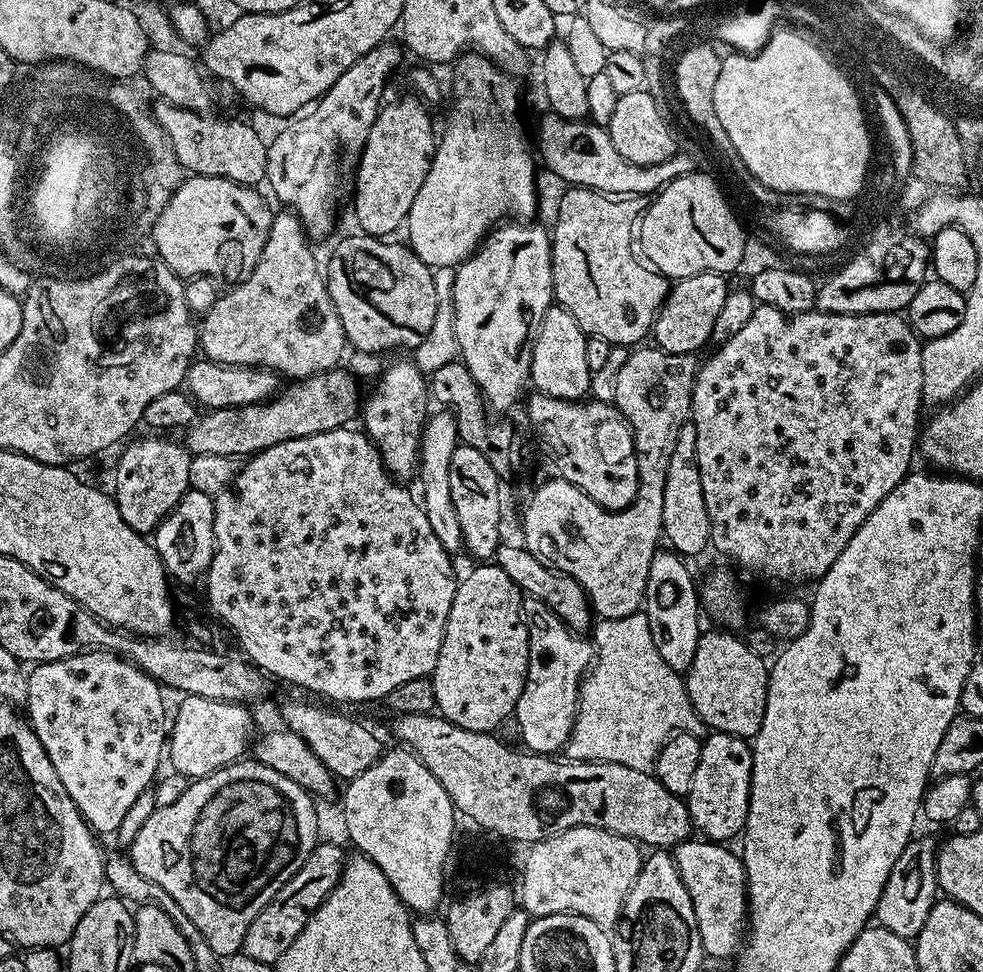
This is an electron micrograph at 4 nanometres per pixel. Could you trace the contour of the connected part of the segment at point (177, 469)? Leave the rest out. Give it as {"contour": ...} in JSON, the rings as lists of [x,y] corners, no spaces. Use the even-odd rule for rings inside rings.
{"contour":[[[148,434],[145,440],[133,439],[128,449],[120,456],[116,464],[116,492],[114,499],[122,518],[126,518],[126,526],[141,534],[155,533],[156,527],[160,525],[178,506],[178,502],[190,490],[190,462],[193,455],[183,443],[175,444],[172,440],[159,440],[159,435]]]}

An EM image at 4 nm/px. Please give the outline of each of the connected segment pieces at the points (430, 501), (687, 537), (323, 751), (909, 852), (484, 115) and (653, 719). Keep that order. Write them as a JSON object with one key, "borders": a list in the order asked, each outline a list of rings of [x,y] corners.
{"borders":[[[[440,410],[440,413],[429,415],[424,421],[424,433],[420,439],[420,463],[418,465],[418,481],[424,491],[422,507],[438,542],[450,554],[459,553],[464,546],[462,528],[458,526],[458,513],[454,511],[454,498],[450,498],[450,457],[454,454],[458,443],[456,434],[456,418],[451,411]]],[[[690,422],[678,430],[678,443],[666,470],[666,490],[662,490],[662,526],[663,539],[671,551],[679,552],[685,558],[709,551],[712,531],[706,514],[706,498],[702,498],[702,474],[698,474],[696,431]]],[[[288,700],[280,708],[280,716],[284,719],[283,727],[287,731],[298,734],[314,754],[332,772],[333,777],[347,782],[358,778],[362,770],[370,770],[380,760],[382,747],[380,740],[364,724],[359,724],[352,716],[343,716],[340,712],[327,712],[316,704],[307,704],[304,700]]],[[[919,836],[909,840],[906,850],[898,854],[898,862],[894,862],[894,870],[890,870],[890,878],[886,878],[882,898],[878,898],[874,917],[879,927],[890,930],[890,934],[898,934],[898,938],[909,942],[915,941],[938,899],[936,883],[938,840],[932,836]]],[[[475,50],[459,57],[452,70],[452,105],[444,120],[444,132],[442,128],[432,156],[430,174],[426,174],[426,182],[422,182],[422,190],[418,190],[418,198],[414,198],[414,206],[410,206],[406,221],[407,243],[412,253],[433,270],[455,269],[479,248],[481,240],[501,222],[509,218],[532,218],[536,212],[538,160],[516,117],[520,108],[517,77],[501,70],[494,61]]],[[[642,610],[626,618],[597,619],[590,636],[594,641],[594,659],[580,682],[576,720],[566,745],[567,759],[614,762],[618,766],[630,766],[630,770],[652,772],[662,746],[670,737],[680,732],[705,735],[706,725],[690,702],[685,681],[659,657],[650,635],[649,619]]]]}

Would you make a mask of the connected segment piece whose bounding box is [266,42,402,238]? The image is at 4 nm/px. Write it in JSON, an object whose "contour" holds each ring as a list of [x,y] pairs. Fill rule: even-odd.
{"contour":[[[385,42],[374,46],[350,70],[334,82],[332,89],[316,101],[311,110],[289,119],[288,124],[268,144],[268,161],[266,162],[266,184],[272,187],[272,192],[281,200],[285,209],[295,212],[300,219],[300,225],[309,237],[328,236],[336,224],[336,183],[340,180],[340,156],[349,166],[357,163],[361,150],[364,148],[366,138],[370,134],[370,126],[374,126],[374,118],[381,110],[382,101],[385,99],[384,87],[392,76],[392,71],[400,64],[399,43]]]}

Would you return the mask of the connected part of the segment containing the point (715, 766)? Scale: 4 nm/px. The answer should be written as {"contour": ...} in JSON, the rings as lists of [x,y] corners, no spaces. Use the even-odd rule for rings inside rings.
{"contour":[[[713,731],[702,740],[702,758],[686,797],[688,816],[693,829],[703,839],[713,842],[732,842],[741,835],[750,802],[752,777],[752,746],[745,737]]]}

